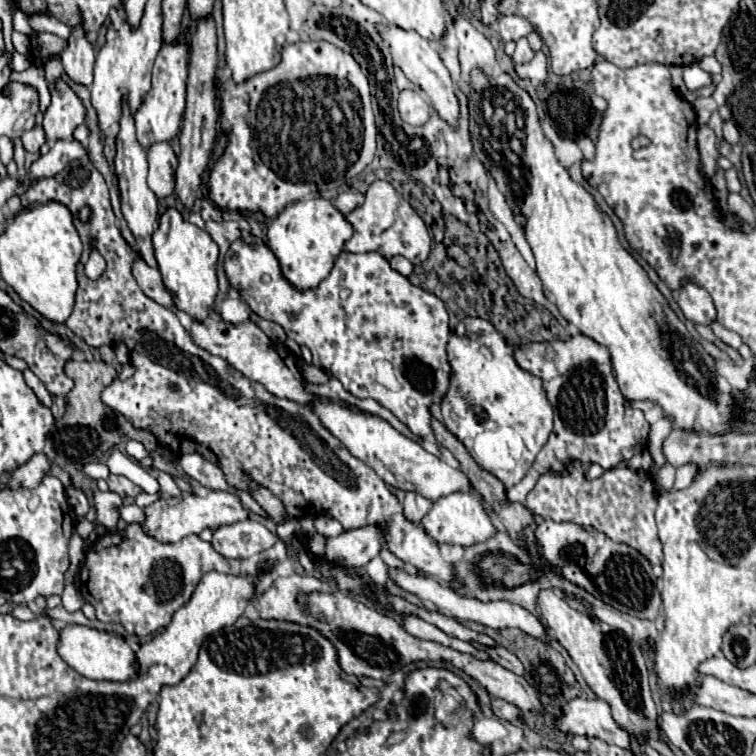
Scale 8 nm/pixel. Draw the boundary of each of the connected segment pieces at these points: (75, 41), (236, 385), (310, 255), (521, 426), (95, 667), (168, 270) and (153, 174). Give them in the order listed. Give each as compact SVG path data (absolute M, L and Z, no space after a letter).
M83 24L71 26L71 36L67 38L67 48L61 52L61 64L71 80L85 86L93 84L93 62L95 48L83 30Z
M87 158L69 162L65 170L51 178L39 178L21 194L23 206L49 200L67 204L73 214L83 206L91 210L87 222L79 218L73 220L83 240L81 264L87 262L93 240L97 240L95 248L107 260L107 270L99 280L89 280L83 266L77 268L79 288L75 308L65 324L95 348L125 342L131 362L137 366L133 378L115 382L103 390L101 400L105 406L121 412L133 426L151 430L157 442L177 456L199 452L225 472L231 486L247 490L247 478L269 486L269 490L285 502L293 518L331 516L339 520L345 530L367 526L369 522L391 526L389 534L385 534L387 550L405 564L445 584L455 582L453 566L443 560L439 544L425 534L421 526L413 526L413 522L401 518L401 504L385 482L365 462L351 456L349 450L321 426L313 410L269 394L261 384L245 378L223 358L199 348L169 308L163 308L141 292L131 274L139 252L121 236L111 210L107 184Z
M327 198L299 200L287 206L267 230L267 244L277 254L285 278L297 286L297 290L309 290L329 276L337 254L343 244L353 236L353 226L347 222L345 214L333 206Z
M469 316L463 318L447 342L447 358L453 374L449 390L441 400L443 424L447 426L447 430L467 448L479 468L497 476L505 484L505 488L515 486L529 472L535 462L535 456L545 446L553 430L553 408L543 390L541 378L519 368L513 358L513 352L515 346L507 344L491 322Z
M69 624L69 626L61 628L57 652L67 666L71 666L75 672L79 672L81 676L91 678L91 680L125 682L125 680L137 676L135 652L125 644L125 640L119 636L111 636L107 632L101 632L101 630L89 628L89 626Z
M167 208L159 218L159 228L153 232L153 246L163 282L175 294L175 306L193 320L207 318L217 296L215 264L219 248L215 240L199 226L187 222L177 208Z
M155 142L147 148L147 160L149 160L149 178L147 184L155 192L157 198L165 198L173 194L175 182L173 174L177 168L177 156L171 150L169 142Z

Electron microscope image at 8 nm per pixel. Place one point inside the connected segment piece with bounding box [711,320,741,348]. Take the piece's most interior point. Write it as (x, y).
(727, 336)

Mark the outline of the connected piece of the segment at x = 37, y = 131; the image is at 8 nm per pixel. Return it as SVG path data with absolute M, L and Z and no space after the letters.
M37 124L33 130L25 132L25 134L21 136L21 142L23 142L23 148L25 148L27 152L31 152L31 154L39 154L39 148L47 142L47 136L45 136L41 124Z

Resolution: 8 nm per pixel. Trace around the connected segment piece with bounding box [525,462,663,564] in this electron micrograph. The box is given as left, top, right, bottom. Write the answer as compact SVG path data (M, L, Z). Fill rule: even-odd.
M575 462L575 470L567 476L543 474L537 486L529 492L525 506L541 516L555 522L575 522L579 526L593 526L595 530L607 534L615 542L625 542L645 554L651 564L661 564L663 552L657 538L655 508L657 508L657 490L647 472L613 468L597 480L585 478L587 464Z

